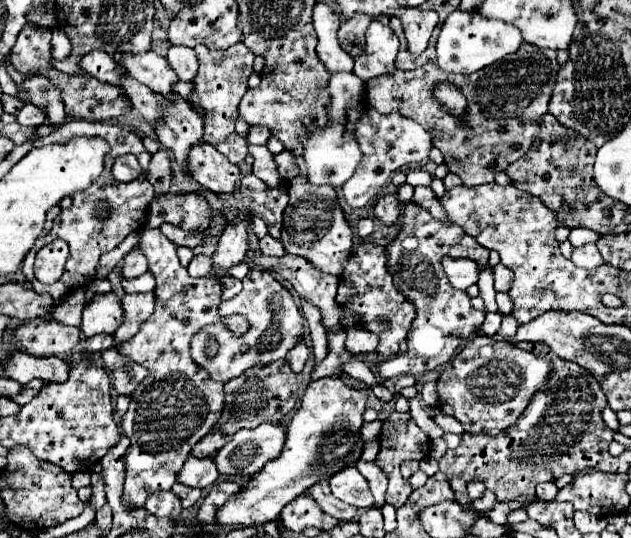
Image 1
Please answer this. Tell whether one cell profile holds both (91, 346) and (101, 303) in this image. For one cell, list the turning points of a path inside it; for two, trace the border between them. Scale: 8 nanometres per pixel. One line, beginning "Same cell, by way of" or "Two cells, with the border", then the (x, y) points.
Two cells, with the border (84, 339), (92, 338), (92, 336), (96, 336), (96, 334), (113, 335)

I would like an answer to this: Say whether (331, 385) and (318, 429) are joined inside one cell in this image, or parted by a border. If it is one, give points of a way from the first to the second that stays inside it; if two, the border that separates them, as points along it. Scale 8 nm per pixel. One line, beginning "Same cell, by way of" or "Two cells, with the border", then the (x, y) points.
Same cell, by way of (320, 425)

